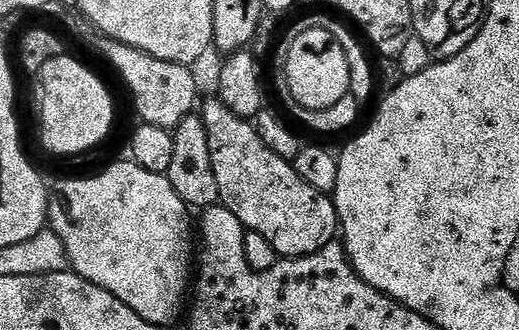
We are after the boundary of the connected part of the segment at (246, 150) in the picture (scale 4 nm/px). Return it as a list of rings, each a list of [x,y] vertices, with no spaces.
[[[217,98],[204,104],[200,115],[208,130],[208,150],[212,150],[221,207],[232,210],[247,232],[261,234],[282,258],[311,256],[335,243],[340,229],[333,199],[308,186],[291,161],[272,154],[249,119],[232,114]]]

